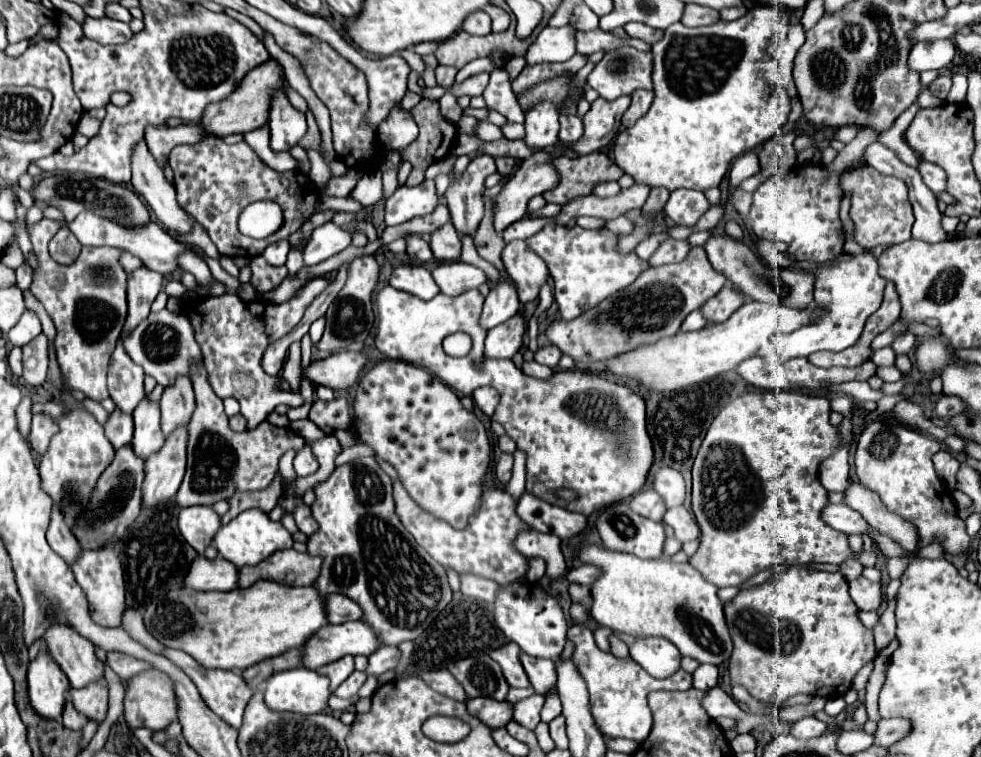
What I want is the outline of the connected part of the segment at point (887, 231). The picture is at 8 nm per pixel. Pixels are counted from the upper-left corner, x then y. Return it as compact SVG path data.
M863 165L851 171L845 171L841 177L841 187L845 193L851 193L851 211L849 217L855 223L853 239L863 249L875 249L877 245L895 245L911 239L913 227L913 207L907 197L905 181L877 173L873 167Z

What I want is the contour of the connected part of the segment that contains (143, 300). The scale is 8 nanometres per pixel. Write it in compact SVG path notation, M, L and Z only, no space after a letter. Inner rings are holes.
M141 267L133 273L129 273L127 279L127 301L129 301L129 315L125 329L131 329L139 321L143 321L149 315L151 303L155 301L157 293L163 289L163 275L157 271L151 271L147 267Z

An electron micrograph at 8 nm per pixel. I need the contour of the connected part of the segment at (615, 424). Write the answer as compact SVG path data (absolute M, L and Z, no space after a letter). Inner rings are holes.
M485 359L485 365L481 371L473 371L475 377L471 379L477 379L479 383L491 383L491 387L495 387L501 395L501 401L493 413L493 421L501 423L507 431L507 435L517 443L517 449L523 451L527 455L527 491L533 493L535 497L539 497L541 501L545 503L551 503L551 505L557 505L557 507L565 507L567 511L575 511L575 513L583 513L583 515L591 515L591 513L597 513L599 509L603 509L605 505L613 505L617 501L625 501L627 497L633 497L633 493L637 493L637 489L643 489L645 483L647 483L647 475L649 475L649 469L653 465L653 447L651 447L651 441L649 441L649 435L647 435L647 423L645 423L645 401L641 399L641 395L633 393L627 385L619 385L617 381L613 379L603 379L603 377L597 377L593 373L587 373L587 371L581 371L581 369L567 369L567 371L555 371L551 379L543 381L543 379L535 379L535 377L529 377L525 375L521 369L515 367L515 363L511 359ZM559 487L569 487L569 489L575 489L579 493L579 499L575 501L563 501L559 497L553 495L555 489Z

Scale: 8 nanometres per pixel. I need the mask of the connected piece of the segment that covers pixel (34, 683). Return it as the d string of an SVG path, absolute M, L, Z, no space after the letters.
M45 649L31 661L27 671L29 699L33 709L45 719L59 719L65 705L69 679Z

